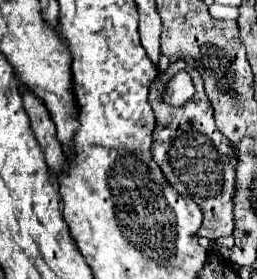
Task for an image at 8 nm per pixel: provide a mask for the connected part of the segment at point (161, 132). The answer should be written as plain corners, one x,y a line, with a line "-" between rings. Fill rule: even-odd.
176,60
168,66
166,72
160,72
156,80
150,84
148,92
150,106
156,114
156,130
154,130
154,144
152,144
152,156
156,164
162,168
166,180
182,194
190,196
202,210
204,222
198,230
198,236
206,236
208,240
216,240
222,236
230,236
234,228
232,218
232,198
236,188
236,166
238,158
234,156
234,148
230,148
230,140
218,132
214,124
214,110
212,104
204,92
202,76
192,70
186,62
-
180,70
186,70
192,76
196,94
184,104
184,106
168,106
160,102
166,82

